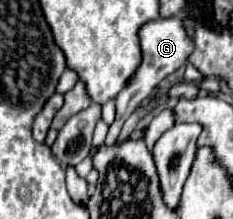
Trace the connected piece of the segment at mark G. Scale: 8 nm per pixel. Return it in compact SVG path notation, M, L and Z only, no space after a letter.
M173 16L173 18L159 18L159 20L151 20L147 24L143 24L143 28L139 30L139 40L141 40L141 52L143 52L143 60L141 60L141 66L137 68L135 76L127 82L127 86L121 90L121 94L117 96L115 100L115 106L117 106L117 114L115 114L115 120L113 124L109 126L109 134L107 134L107 142L111 144L119 132L121 132L121 126L123 122L131 116L131 112L145 100L151 96L153 88L157 88L157 84L173 74L177 68L181 68L183 64L187 64L187 58L191 56L191 52L195 50L195 44L191 40L191 36L187 34L183 22Z

